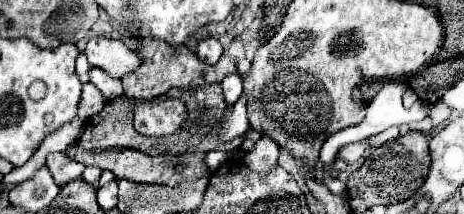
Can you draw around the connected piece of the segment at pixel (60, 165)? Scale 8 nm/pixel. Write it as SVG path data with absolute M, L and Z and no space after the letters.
M50 153L46 157L46 167L50 169L56 185L60 185L60 187L68 185L68 181L80 179L84 169L86 169L84 165L72 161L66 153Z

